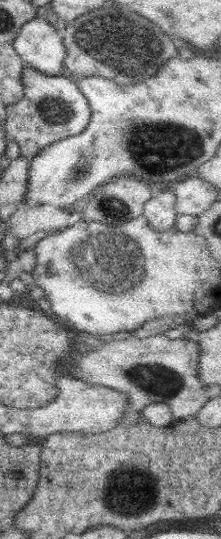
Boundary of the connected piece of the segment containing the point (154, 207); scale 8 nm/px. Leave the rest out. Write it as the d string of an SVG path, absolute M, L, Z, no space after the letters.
M173 188L163 190L158 196L151 197L145 203L143 216L155 230L169 230L175 225L175 218L178 216L175 205L176 196Z

